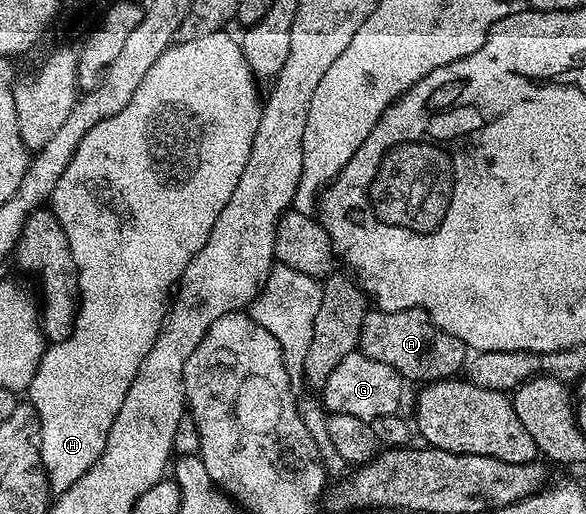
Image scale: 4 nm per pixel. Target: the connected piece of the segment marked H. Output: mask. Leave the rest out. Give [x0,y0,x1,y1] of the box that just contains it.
[28,30,264,492]

